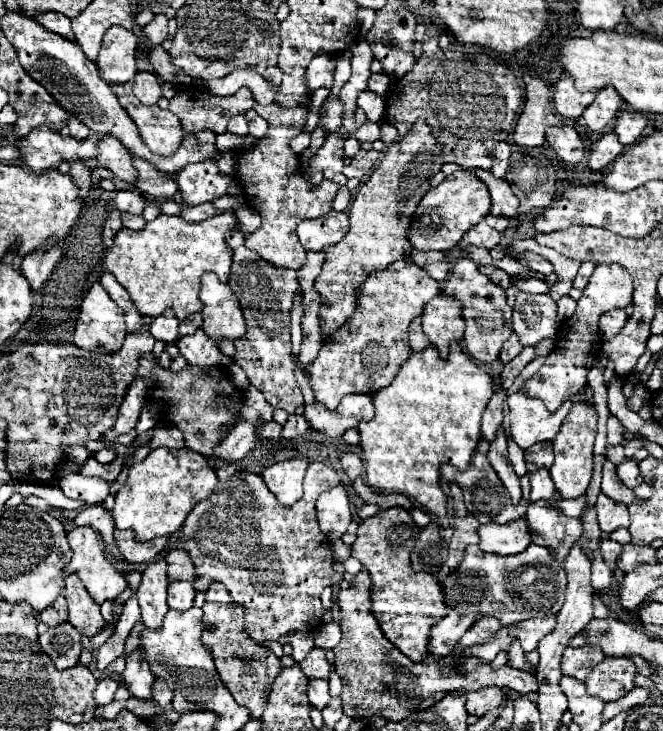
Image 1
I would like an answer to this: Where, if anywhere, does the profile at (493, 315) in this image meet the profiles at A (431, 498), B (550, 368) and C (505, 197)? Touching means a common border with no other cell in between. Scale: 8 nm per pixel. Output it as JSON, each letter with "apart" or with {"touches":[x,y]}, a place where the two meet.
{"A":{"touches":[467,351]},"B":"apart","C":"apart"}

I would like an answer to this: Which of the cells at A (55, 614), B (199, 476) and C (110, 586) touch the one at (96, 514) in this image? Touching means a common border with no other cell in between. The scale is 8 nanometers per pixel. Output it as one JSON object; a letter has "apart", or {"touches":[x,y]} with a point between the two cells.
{"A":"apart","B":{"touches":[113,519]},"C":{"touches":[101,538]}}

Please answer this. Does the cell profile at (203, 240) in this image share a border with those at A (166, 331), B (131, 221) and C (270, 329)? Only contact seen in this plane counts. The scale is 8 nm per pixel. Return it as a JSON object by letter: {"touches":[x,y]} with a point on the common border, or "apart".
{"A":{"touches":[172,311]},"B":{"touches":[134,229]},"C":{"touches":[232,251]}}

